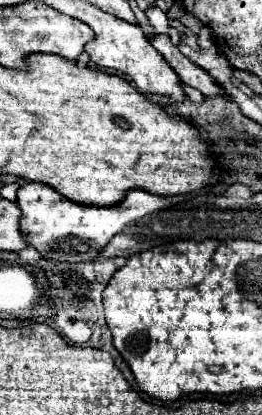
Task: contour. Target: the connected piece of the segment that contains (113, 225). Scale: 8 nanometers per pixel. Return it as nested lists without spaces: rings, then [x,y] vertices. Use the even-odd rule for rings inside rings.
[[[25,183],[17,191],[17,205],[23,211],[21,217],[21,229],[27,235],[27,241],[31,247],[41,251],[45,259],[53,261],[95,261],[101,255],[101,249],[115,237],[123,227],[131,225],[133,221],[139,221],[141,217],[149,213],[157,213],[173,203],[183,201],[185,197],[193,195],[153,195],[143,189],[131,189],[125,193],[125,197],[111,207],[95,207],[95,205],[81,205],[75,203],[61,193],[57,193],[53,187],[45,183]]]

